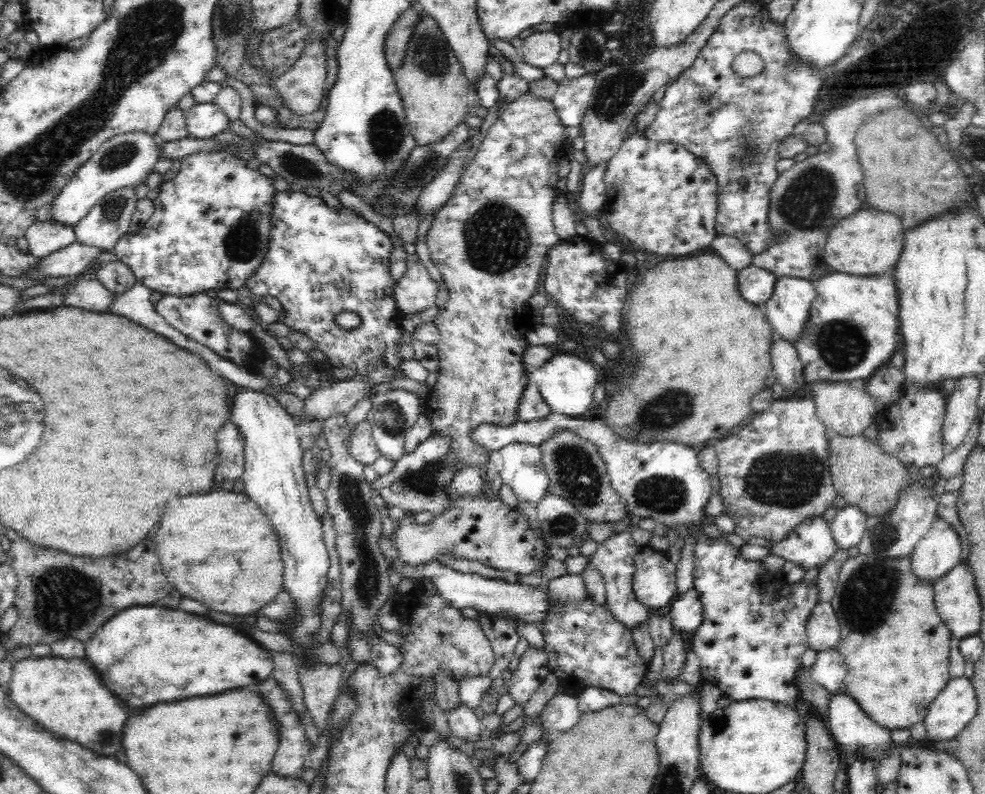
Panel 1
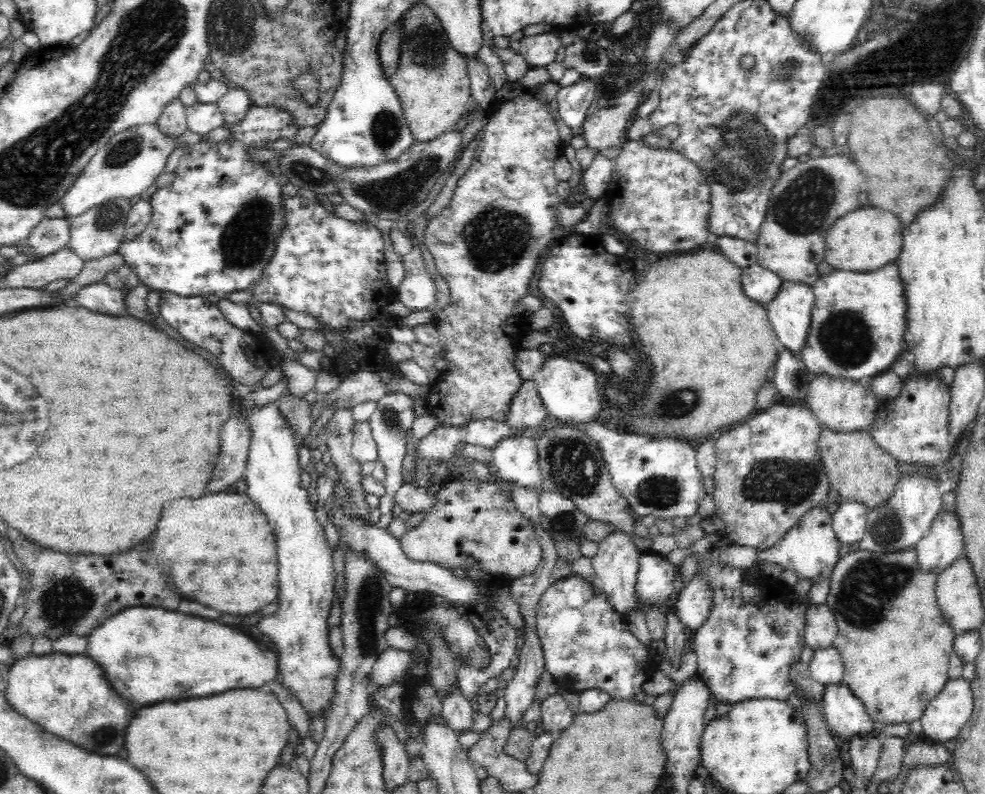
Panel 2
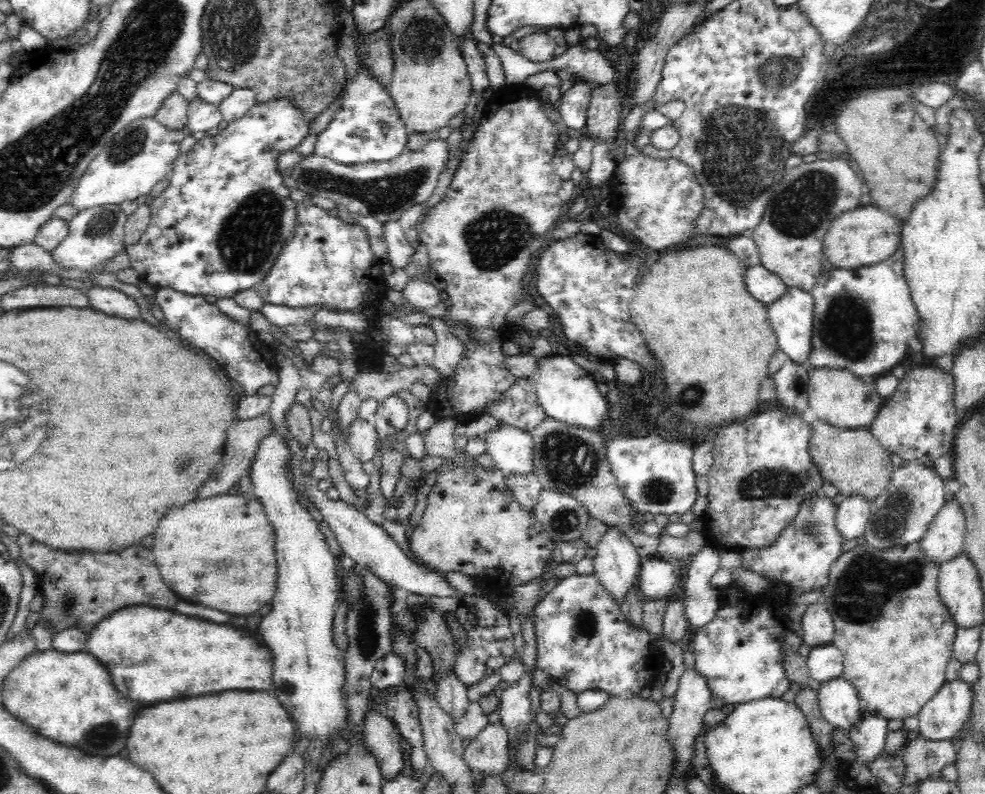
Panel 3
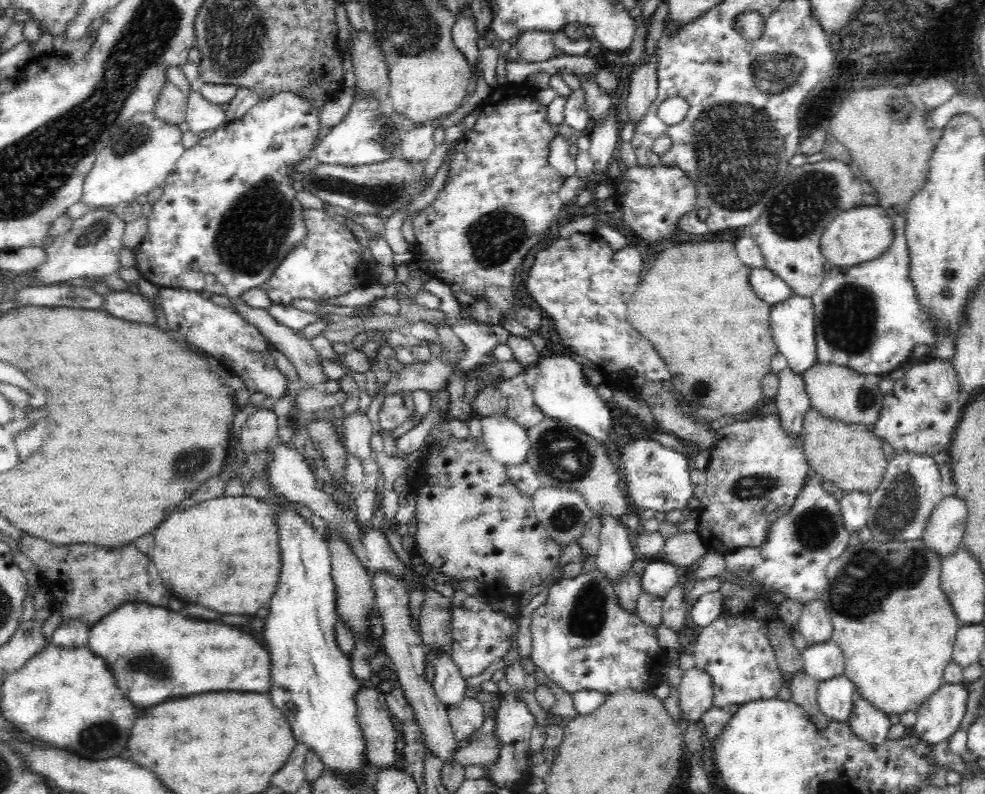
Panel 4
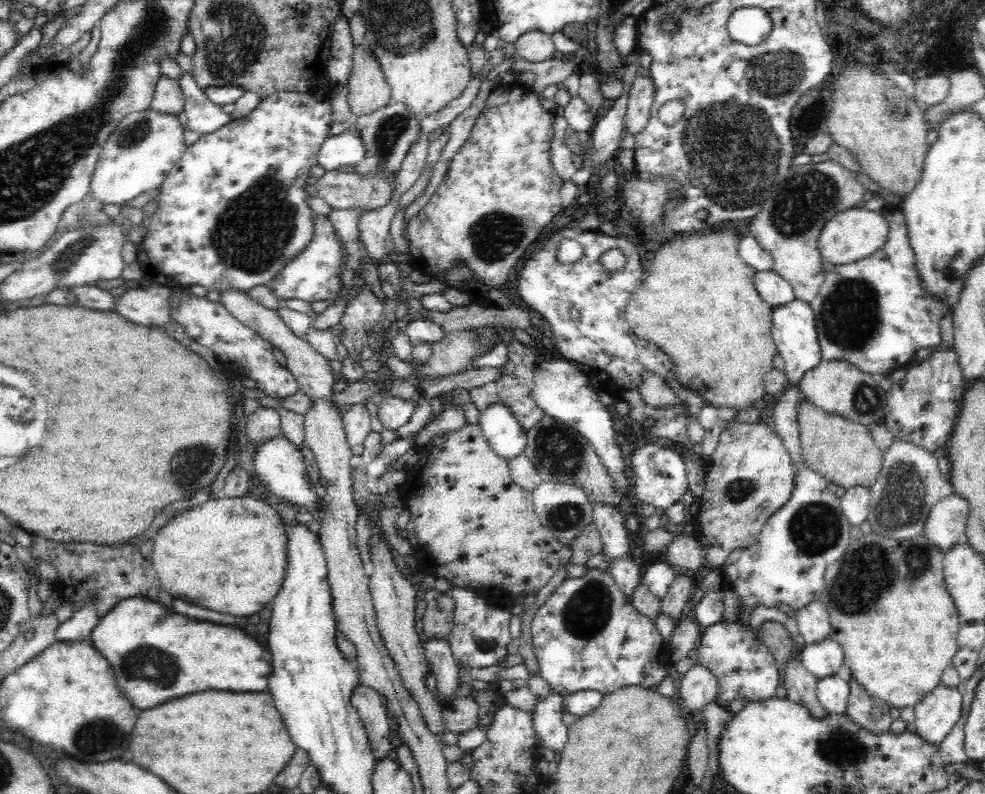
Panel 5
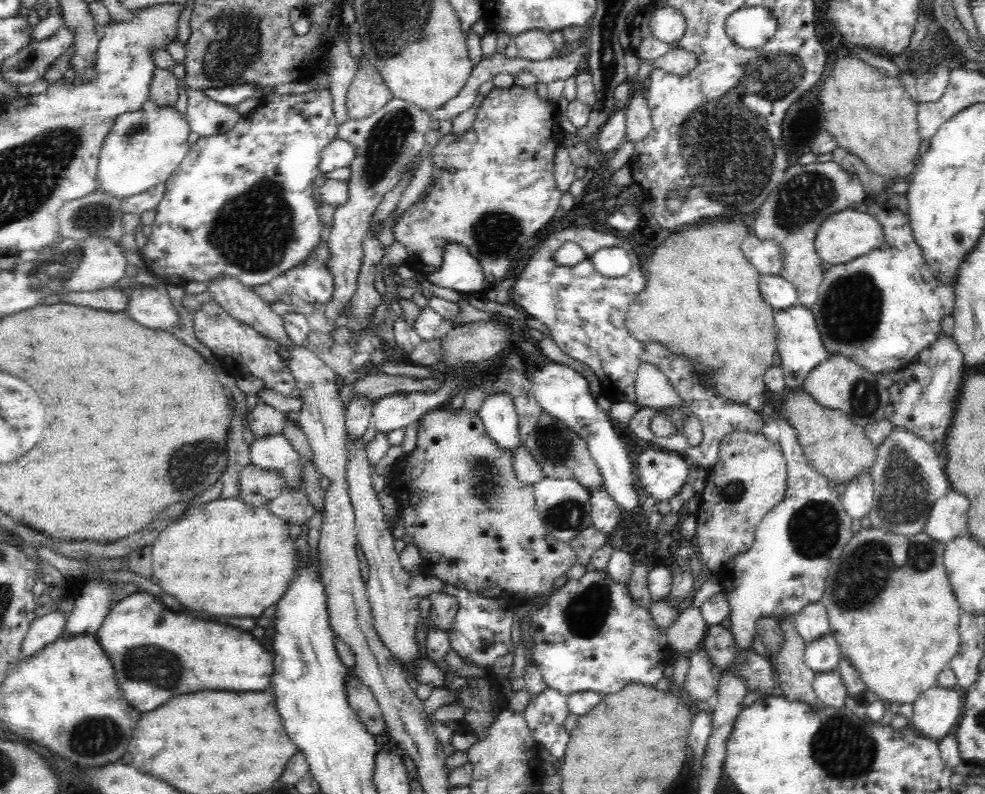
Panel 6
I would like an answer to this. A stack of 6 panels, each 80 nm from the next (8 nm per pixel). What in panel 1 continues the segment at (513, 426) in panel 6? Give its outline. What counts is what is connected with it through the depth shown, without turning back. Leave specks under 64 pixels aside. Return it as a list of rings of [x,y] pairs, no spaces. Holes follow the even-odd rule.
[[[513,443],[496,452],[502,483],[508,484],[519,502],[538,502],[548,490],[549,479],[534,444]]]

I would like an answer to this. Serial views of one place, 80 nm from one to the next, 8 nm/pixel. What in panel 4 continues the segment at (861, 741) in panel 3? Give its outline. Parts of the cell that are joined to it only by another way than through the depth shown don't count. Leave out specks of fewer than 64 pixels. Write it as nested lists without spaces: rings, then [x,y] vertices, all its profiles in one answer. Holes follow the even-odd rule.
[[[857,692],[853,698],[853,708],[848,723],[856,736],[870,744],[882,744],[888,738],[889,728],[893,725],[888,714],[877,710]]]

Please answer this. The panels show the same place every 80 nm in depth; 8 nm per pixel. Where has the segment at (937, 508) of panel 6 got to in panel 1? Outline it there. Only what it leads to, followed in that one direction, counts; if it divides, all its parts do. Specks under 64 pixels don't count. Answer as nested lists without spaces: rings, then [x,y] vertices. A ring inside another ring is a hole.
[[[937,516],[930,527],[930,532],[916,544],[911,552],[911,567],[919,579],[934,583],[944,576],[950,568],[954,568],[958,562],[961,562],[961,554],[961,538],[958,533],[945,519]]]

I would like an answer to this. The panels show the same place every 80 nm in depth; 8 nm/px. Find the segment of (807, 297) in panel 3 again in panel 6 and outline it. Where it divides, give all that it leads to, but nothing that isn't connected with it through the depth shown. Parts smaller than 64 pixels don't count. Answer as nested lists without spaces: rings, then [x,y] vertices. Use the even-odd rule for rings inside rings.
[[[792,305],[781,311],[773,311],[775,318],[775,335],[777,340],[777,351],[781,356],[781,367],[785,376],[785,386],[795,388],[802,386],[809,372],[812,372],[822,361],[826,361],[826,347],[817,327],[813,312],[804,305]]]

